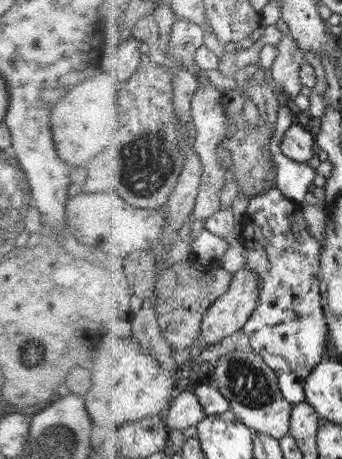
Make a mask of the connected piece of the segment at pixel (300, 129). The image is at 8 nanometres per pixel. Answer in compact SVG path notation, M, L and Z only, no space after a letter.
M302 119L299 124L293 124L285 133L282 140L283 152L297 162L316 162L317 152L316 130Z

